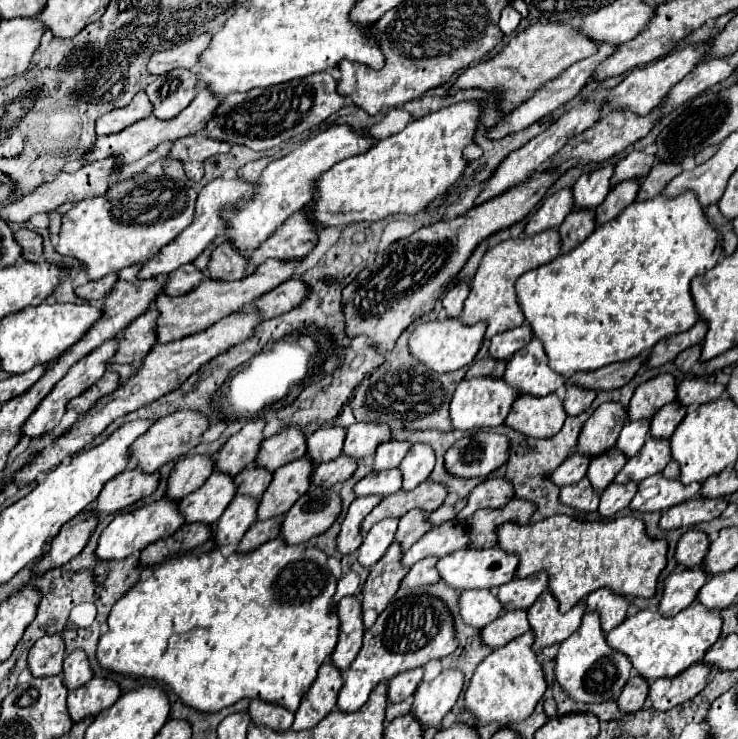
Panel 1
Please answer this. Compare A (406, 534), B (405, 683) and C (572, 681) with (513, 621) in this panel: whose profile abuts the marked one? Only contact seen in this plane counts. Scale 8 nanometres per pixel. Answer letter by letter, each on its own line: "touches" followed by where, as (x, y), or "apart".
A: apart
B: apart
C: apart

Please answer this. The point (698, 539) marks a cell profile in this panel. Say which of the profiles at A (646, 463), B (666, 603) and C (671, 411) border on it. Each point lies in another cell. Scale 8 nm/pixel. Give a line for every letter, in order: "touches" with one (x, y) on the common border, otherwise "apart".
A: apart
B: touches (689, 568)
C: apart

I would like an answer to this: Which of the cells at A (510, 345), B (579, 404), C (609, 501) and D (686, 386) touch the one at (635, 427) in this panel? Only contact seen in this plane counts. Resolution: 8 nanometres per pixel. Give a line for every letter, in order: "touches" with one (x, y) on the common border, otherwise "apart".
A: apart
B: apart
C: apart
D: apart

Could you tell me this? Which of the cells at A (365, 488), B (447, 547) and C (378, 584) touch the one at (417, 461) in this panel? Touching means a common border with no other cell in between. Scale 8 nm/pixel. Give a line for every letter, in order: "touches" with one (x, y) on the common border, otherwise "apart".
A: touches (401, 477)
B: apart
C: apart

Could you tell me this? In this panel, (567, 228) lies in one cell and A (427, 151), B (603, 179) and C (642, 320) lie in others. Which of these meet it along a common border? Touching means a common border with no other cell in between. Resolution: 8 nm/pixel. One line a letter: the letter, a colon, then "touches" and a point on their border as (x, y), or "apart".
A: apart
B: touches (584, 209)
C: touches (580, 242)

